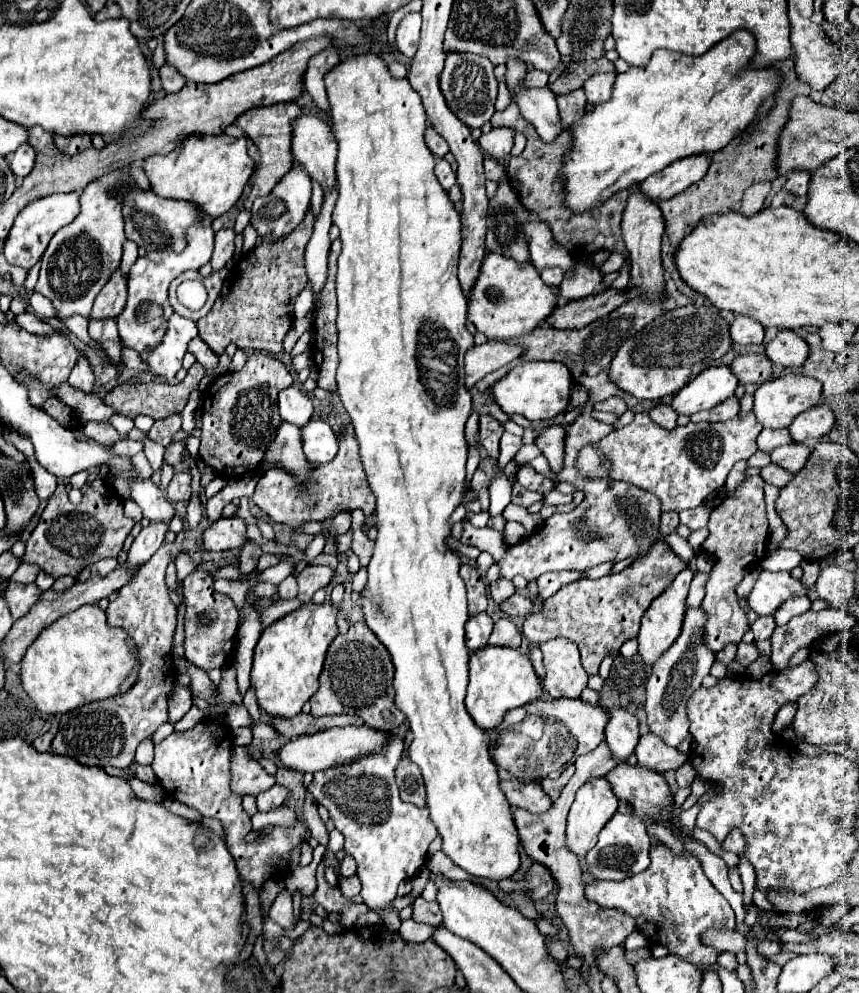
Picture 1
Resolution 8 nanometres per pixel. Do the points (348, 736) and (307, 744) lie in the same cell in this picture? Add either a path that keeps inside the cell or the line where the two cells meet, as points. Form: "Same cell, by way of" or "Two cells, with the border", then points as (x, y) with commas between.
Same cell, by way of (327, 749)

